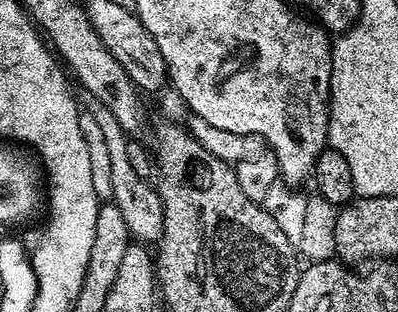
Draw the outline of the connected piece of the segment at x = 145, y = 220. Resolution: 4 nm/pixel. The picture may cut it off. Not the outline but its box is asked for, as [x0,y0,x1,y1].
[91,105,163,243]

